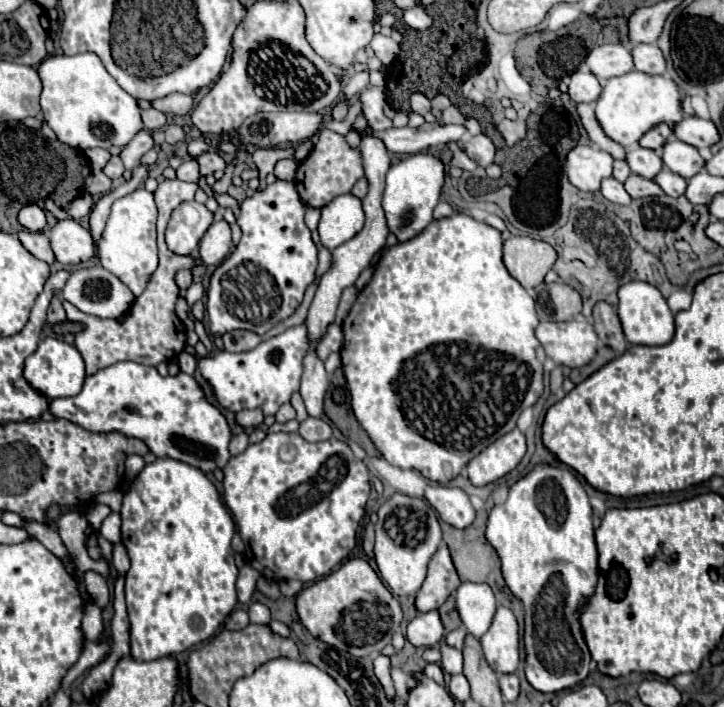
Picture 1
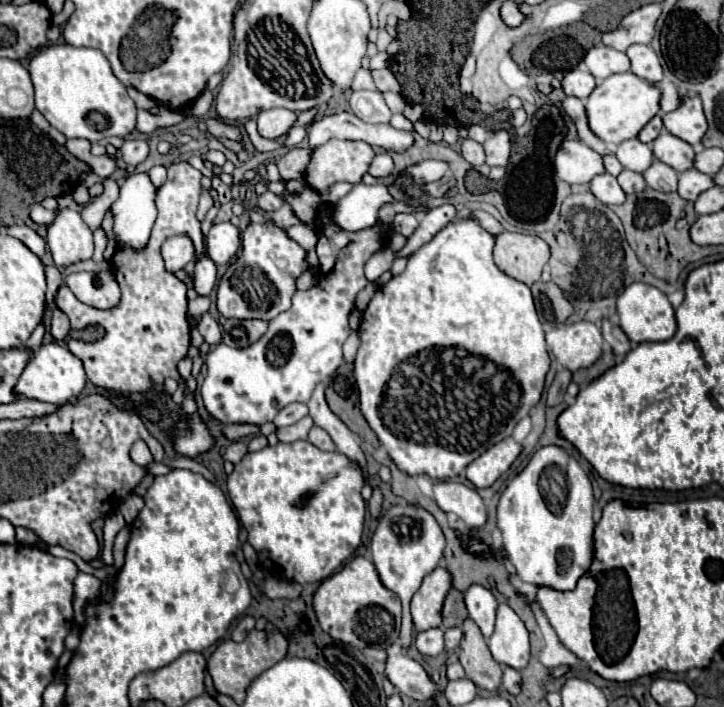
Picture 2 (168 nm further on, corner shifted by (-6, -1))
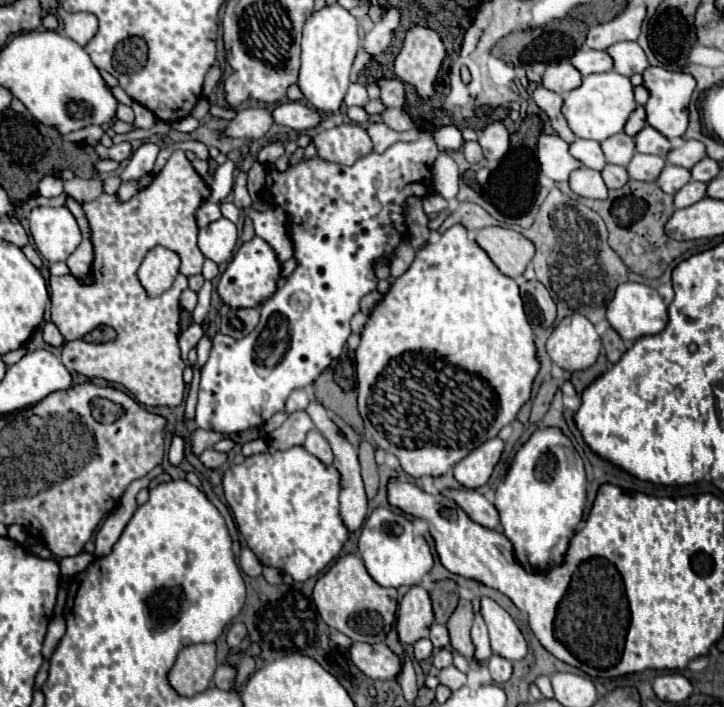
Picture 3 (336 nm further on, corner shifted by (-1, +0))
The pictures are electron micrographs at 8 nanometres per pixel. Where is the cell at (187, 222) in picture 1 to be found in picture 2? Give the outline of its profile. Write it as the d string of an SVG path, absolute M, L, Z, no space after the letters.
M174 235L170 239L164 241L162 245L162 257L164 263L168 267L168 271L178 271L184 269L186 263L190 263L194 259L196 251L194 251L194 243L188 235Z

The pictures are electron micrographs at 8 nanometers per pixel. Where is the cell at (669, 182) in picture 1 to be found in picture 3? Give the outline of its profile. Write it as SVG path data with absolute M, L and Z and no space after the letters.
M637 152L629 166L627 166L627 174L633 180L643 180L643 182L655 182L655 178L659 176L659 170L663 170L665 162L661 156L655 154L641 154Z

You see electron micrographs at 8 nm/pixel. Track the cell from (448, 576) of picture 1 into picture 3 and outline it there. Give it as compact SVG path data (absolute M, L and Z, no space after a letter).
M411 586L403 596L397 612L397 638L401 644L415 644L427 638L433 624L433 608L429 592L421 586Z

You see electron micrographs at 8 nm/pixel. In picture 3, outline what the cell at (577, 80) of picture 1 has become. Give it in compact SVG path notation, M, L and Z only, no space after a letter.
M567 58L561 62L548 63L541 78L541 84L557 94L565 94L567 90L573 90L575 86L579 86L579 82L581 82L581 74L579 70L575 70L575 66L571 66Z

